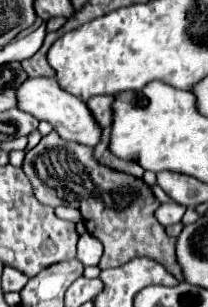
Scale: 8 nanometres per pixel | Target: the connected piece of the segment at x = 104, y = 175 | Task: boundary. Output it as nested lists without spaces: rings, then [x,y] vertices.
[[[56,131],[42,137],[42,141],[26,153],[22,169],[40,203],[48,207],[70,205],[80,209],[86,229],[104,245],[104,255],[98,265],[102,271],[120,267],[136,257],[152,257],[184,281],[182,267],[178,267],[178,259],[174,257],[174,237],[166,235],[164,227],[154,217],[160,203],[156,201],[150,185],[126,173],[110,171],[94,161],[92,147],[64,141],[56,135]]]

